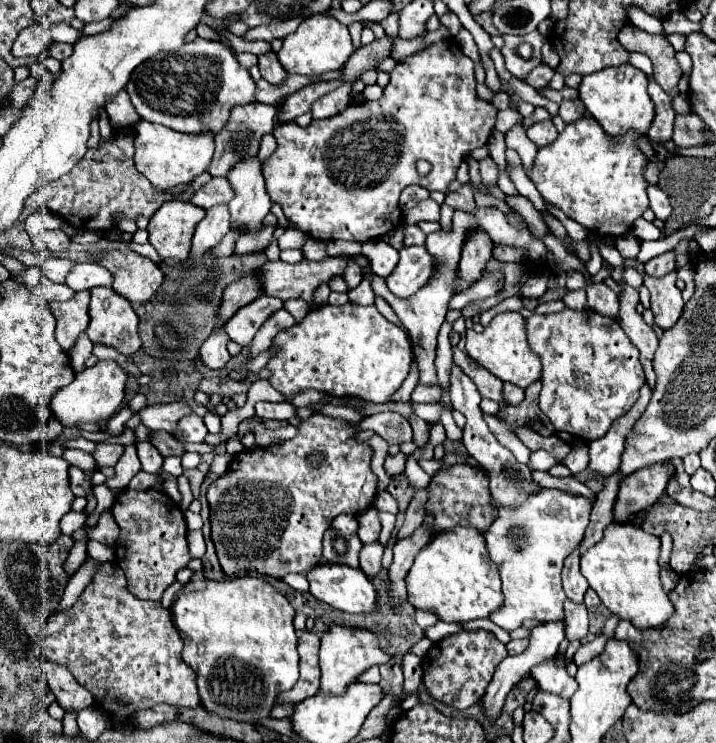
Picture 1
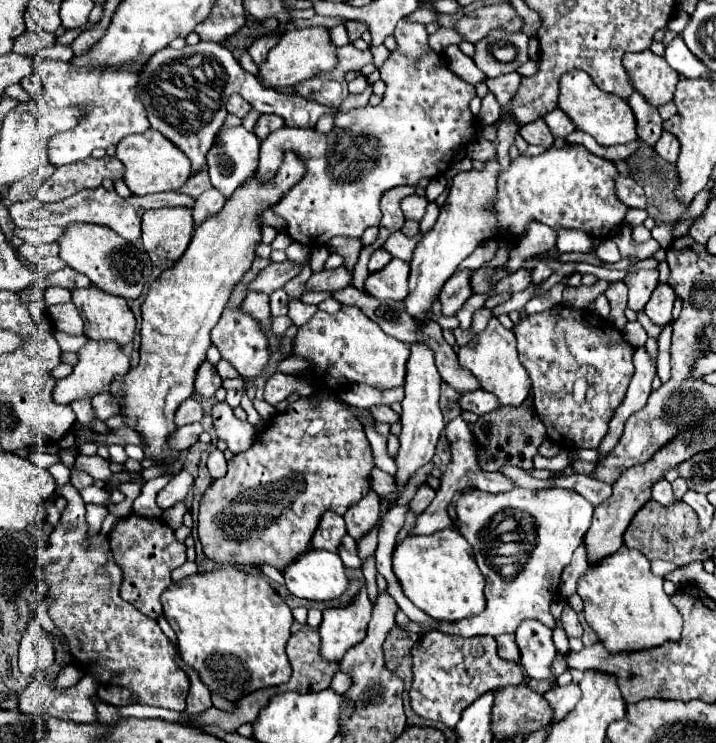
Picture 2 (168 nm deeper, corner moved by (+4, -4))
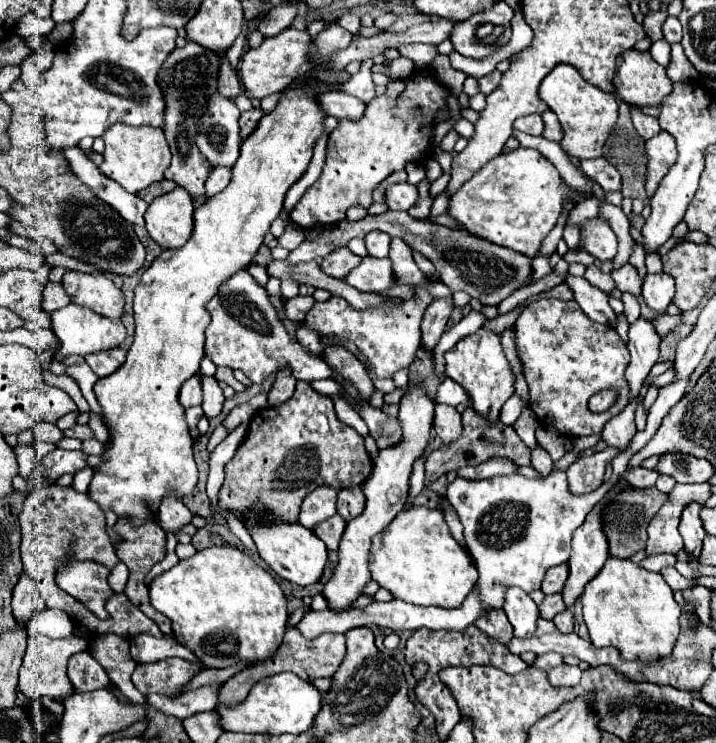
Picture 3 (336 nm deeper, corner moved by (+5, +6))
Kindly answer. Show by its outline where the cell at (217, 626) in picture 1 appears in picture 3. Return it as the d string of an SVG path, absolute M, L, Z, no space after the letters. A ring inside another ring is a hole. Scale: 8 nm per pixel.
M208 547L196 551L192 557L178 561L172 569L158 575L150 585L150 603L172 621L174 637L188 647L206 667L228 667L238 661L260 663L274 655L286 631L286 597L274 577L264 571L252 557L236 547Z

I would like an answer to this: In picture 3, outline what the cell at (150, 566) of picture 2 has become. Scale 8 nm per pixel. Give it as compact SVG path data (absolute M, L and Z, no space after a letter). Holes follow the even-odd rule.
M118 519L114 529L122 535L122 543L118 543L118 557L120 561L126 563L128 571L130 571L130 577L128 577L128 583L126 583L126 591L124 595L136 605L140 607L158 627L160 631L166 635L166 637L172 637L172 625L170 625L170 619L166 619L160 611L156 611L152 605L150 605L150 599L148 599L148 587L144 585L144 575L152 569L152 565L156 565L158 561L164 559L166 555L166 535L164 531L154 523L154 521L148 521L146 525L142 525L140 529L134 529L126 519Z

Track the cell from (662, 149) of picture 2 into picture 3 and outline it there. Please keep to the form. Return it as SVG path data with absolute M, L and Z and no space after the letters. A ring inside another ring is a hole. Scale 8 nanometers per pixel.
M660 131L658 135L654 135L652 139L648 139L644 143L646 149L646 197L652 197L660 179L670 171L670 167L674 165L678 153L676 153L676 141L674 137L670 137L666 131Z

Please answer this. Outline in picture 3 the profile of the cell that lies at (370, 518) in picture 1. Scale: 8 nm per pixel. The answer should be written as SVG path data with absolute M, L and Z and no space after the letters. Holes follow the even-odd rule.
M348 487L348 489L340 489L338 493L338 513L350 521L354 517L358 517L364 509L364 493L360 487Z

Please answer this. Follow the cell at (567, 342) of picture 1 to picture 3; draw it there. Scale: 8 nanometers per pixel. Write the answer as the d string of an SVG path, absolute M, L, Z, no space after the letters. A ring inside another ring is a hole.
M530 301L518 315L514 333L516 351L530 389L530 407L540 423L552 425L560 433L572 437L596 435L628 405L630 387L626 385L624 371L630 363L630 353L616 329L590 321L576 301ZM608 387L618 389L616 403L604 413L592 413L588 409L588 399Z

